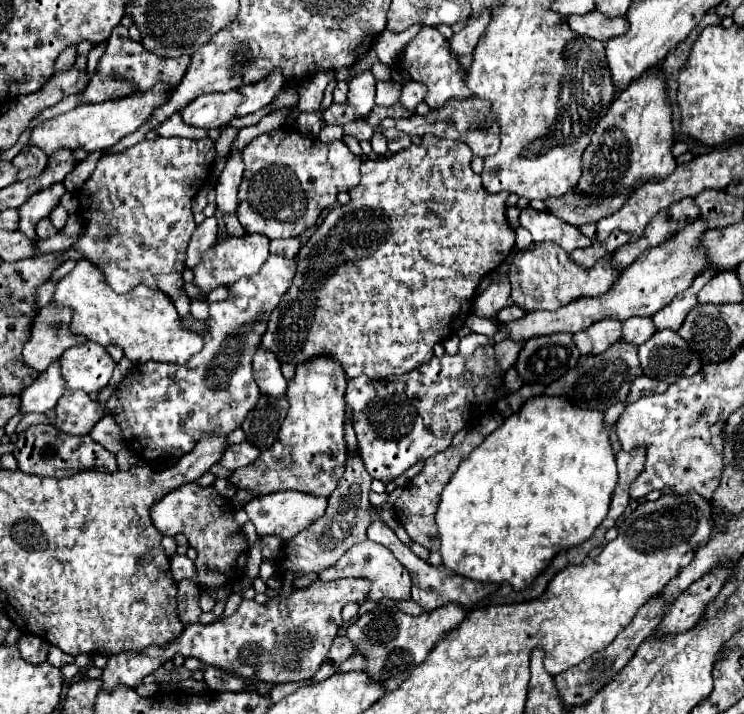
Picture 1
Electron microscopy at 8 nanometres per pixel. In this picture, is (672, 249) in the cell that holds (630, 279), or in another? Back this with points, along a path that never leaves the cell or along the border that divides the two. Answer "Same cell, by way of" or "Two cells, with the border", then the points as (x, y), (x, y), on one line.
Same cell, by way of (665, 270)

